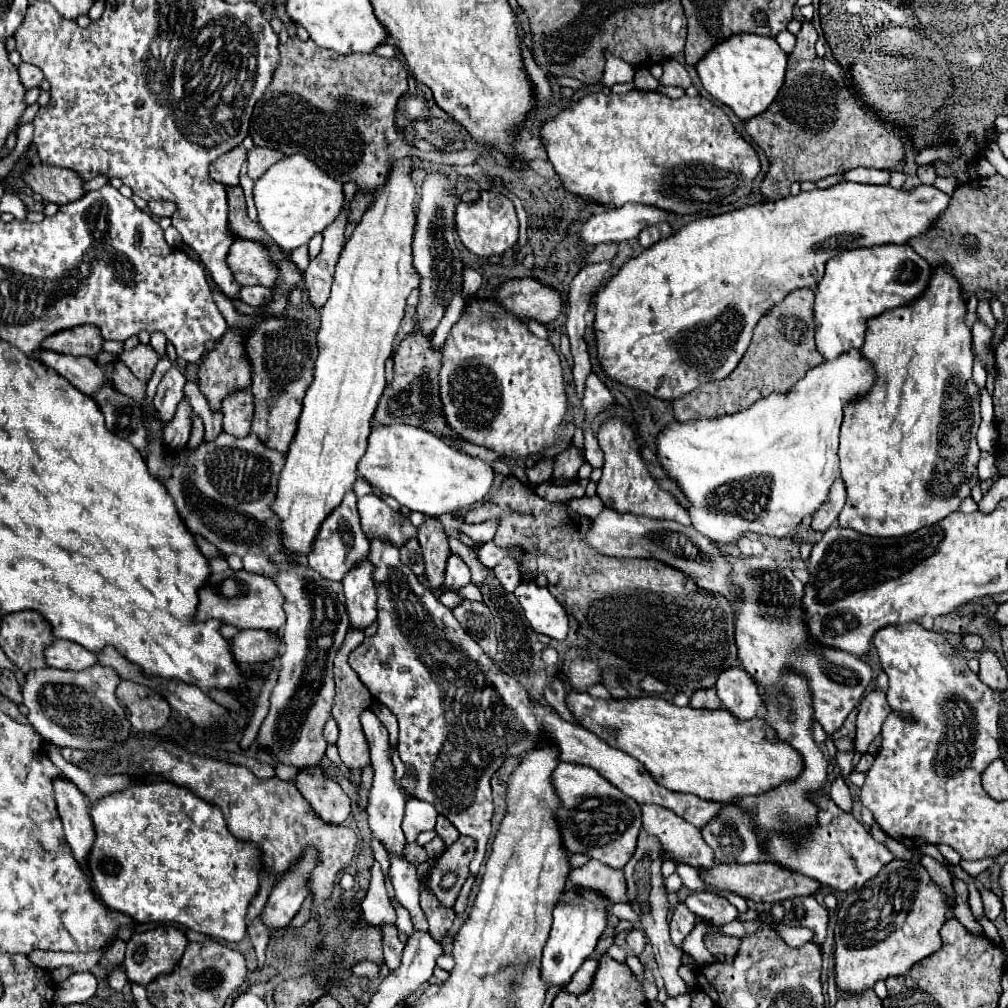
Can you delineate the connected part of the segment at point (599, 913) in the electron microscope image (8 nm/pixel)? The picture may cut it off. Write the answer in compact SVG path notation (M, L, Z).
M582 898L574 906L556 906L554 908L554 922L546 946L542 950L542 964L540 964L540 978L550 986L566 986L574 972L582 966L582 962L594 952L600 934L606 928L608 912L604 908L594 908L586 904Z

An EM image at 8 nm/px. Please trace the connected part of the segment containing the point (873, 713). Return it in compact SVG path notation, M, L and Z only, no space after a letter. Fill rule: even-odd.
M874 690L864 696L860 710L858 710L858 720L856 720L856 738L854 738L854 748L860 754L866 754L870 742L880 734L882 722L888 716L890 706L886 704L886 694L880 690Z

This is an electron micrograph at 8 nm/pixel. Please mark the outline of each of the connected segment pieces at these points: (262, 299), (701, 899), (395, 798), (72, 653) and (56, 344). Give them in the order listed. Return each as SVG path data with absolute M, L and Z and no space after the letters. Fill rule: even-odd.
M248 286L248 288L242 288L242 300L250 306L264 306L266 302L270 302L270 290L268 288L262 288L262 286Z
M698 892L698 894L688 896L684 902L696 916L702 916L702 918L710 920L712 924L718 924L718 926L724 926L738 916L736 908L726 898L722 898L718 894Z
M368 708L360 714L360 722L366 734L366 740L370 744L370 754L372 754L372 766L374 766L374 782L372 788L368 792L368 824L370 830L376 834L376 838L384 844L386 850L392 850L398 856L402 854L402 848L406 844L404 840L404 832L400 828L402 818L404 818L404 806L406 806L406 794L402 792L400 784L394 780L394 766L390 760L390 752L388 752L388 730L384 728L384 724L376 718L376 714Z
M56 640L52 648L46 648L46 662L52 668L80 672L96 664L96 654L70 640Z
M86 324L86 326L74 326L66 328L62 332L56 332L42 342L42 350L52 350L56 354L72 354L72 356L90 356L94 358L100 352L102 336L98 328Z

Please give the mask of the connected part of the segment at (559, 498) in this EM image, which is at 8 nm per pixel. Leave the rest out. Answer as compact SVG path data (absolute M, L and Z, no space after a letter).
M540 482L536 488L534 488L534 492L540 496L540 498L544 498L544 500L548 500L548 502L562 502L562 504L566 504L568 500L572 500L572 498L580 498L580 496L584 496L584 486L582 484L578 484L578 482L566 482L566 484L556 484L556 482Z

